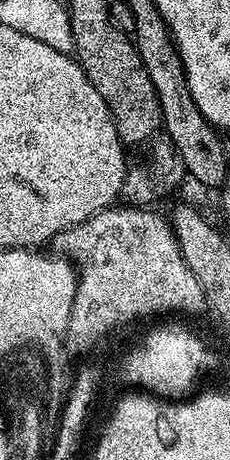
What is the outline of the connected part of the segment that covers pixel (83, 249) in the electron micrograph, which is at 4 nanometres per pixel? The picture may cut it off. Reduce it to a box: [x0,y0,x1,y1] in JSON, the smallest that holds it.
[50,207,205,349]

